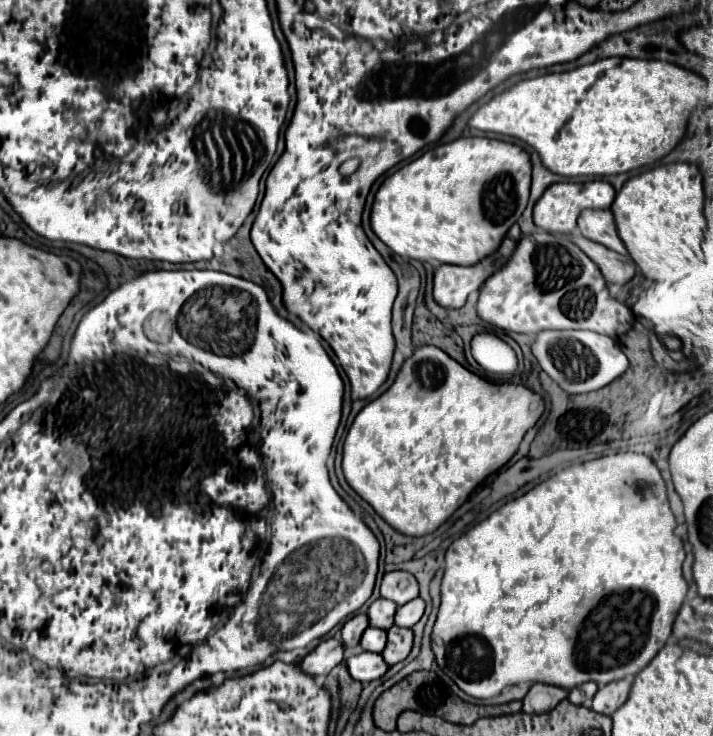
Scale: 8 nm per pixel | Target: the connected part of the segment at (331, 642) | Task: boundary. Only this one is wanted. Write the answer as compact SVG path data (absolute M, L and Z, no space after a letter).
M338 638L322 640L302 662L302 670L312 676L326 676L344 658L344 644Z

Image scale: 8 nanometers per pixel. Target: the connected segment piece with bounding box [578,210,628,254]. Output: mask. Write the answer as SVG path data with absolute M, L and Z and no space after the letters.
M584 210L578 218L578 226L584 238L598 242L618 254L628 254L618 236L612 210Z

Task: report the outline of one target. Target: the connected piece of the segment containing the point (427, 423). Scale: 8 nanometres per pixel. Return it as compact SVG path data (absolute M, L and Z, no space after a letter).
M420 346L402 364L394 384L354 418L344 440L344 478L396 532L426 536L444 524L492 472L516 454L524 434L542 414L544 398L526 386L488 382L460 366L438 346Z

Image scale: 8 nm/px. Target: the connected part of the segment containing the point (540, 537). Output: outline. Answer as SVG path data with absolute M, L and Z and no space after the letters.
M618 452L560 470L524 496L506 502L502 508L492 512L486 520L450 544L442 578L442 604L432 632L432 650L436 654L438 666L456 682L460 690L472 698L492 698L498 696L506 686L520 682L542 682L570 690L584 682L608 684L622 678L634 678L670 638L674 618L688 594L688 582L682 576L682 562L686 552L682 538L676 536L674 530L676 518L668 504L666 484L650 456Z

